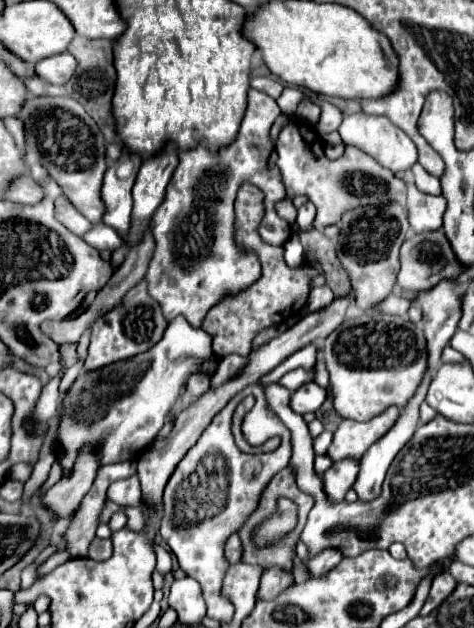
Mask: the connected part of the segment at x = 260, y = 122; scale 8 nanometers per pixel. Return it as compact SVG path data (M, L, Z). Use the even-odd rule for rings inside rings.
M251 88L249 96L247 96L247 110L245 110L241 128L237 132L237 138L231 142L231 146L227 146L225 150L219 150L219 152L211 152L211 150L207 150L205 142L201 142L193 150L181 152L179 166L173 172L173 178L165 192L165 198L153 214L153 234L157 240L157 248L155 248L155 254L149 262L149 270L145 276L149 282L149 294L163 306L163 314L167 320L173 320L175 316L183 314L191 326L201 326L207 312L215 304L219 304L227 294L229 296L239 294L241 290L245 290L247 286L257 282L257 278L261 278L261 262L259 262L257 254L243 254L241 248L235 244L235 208L233 208L233 204L235 204L237 190L243 182L257 184L267 194L267 210L265 210L265 217L258 228L261 239L271 246L283 246L291 238L291 234L293 234L291 226L283 218L279 218L279 214L275 210L275 204L285 198L281 172L276 164L278 155L275 142L271 140L271 134L269 134L271 126L279 114L281 114L281 110L271 96Z

